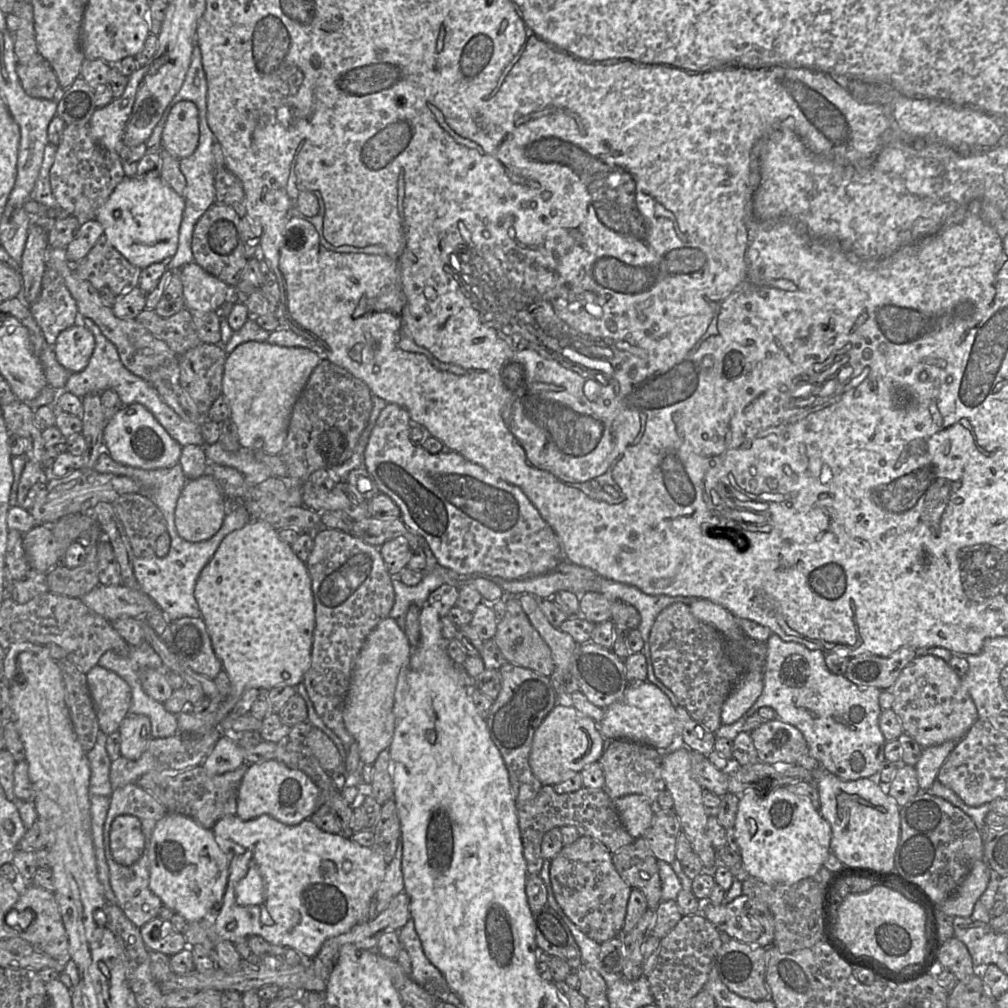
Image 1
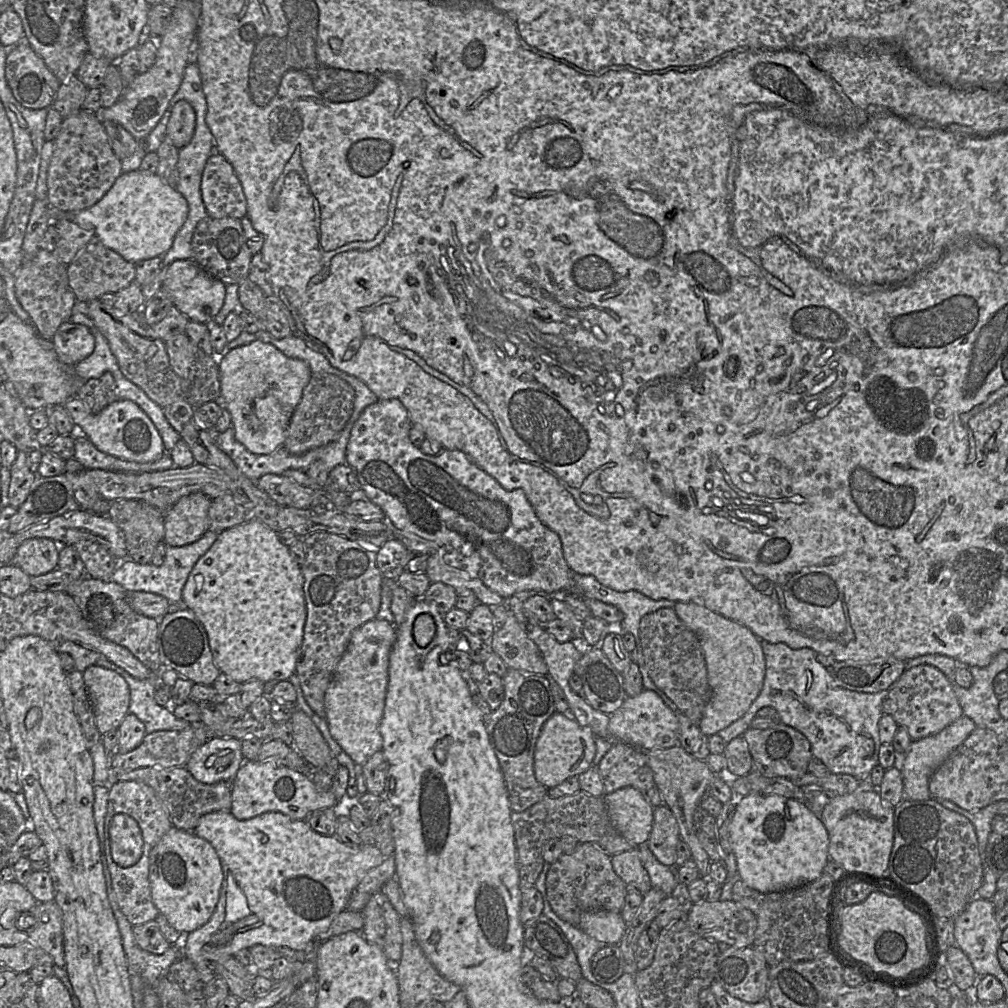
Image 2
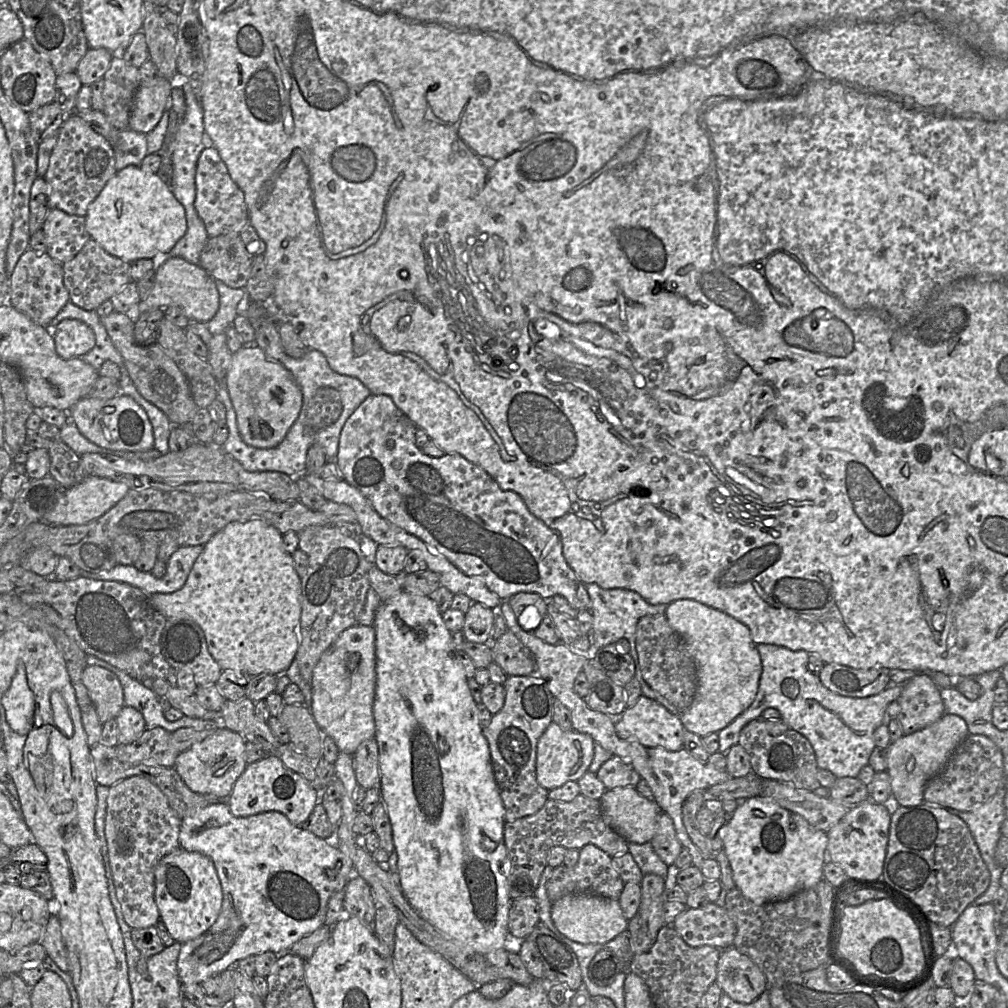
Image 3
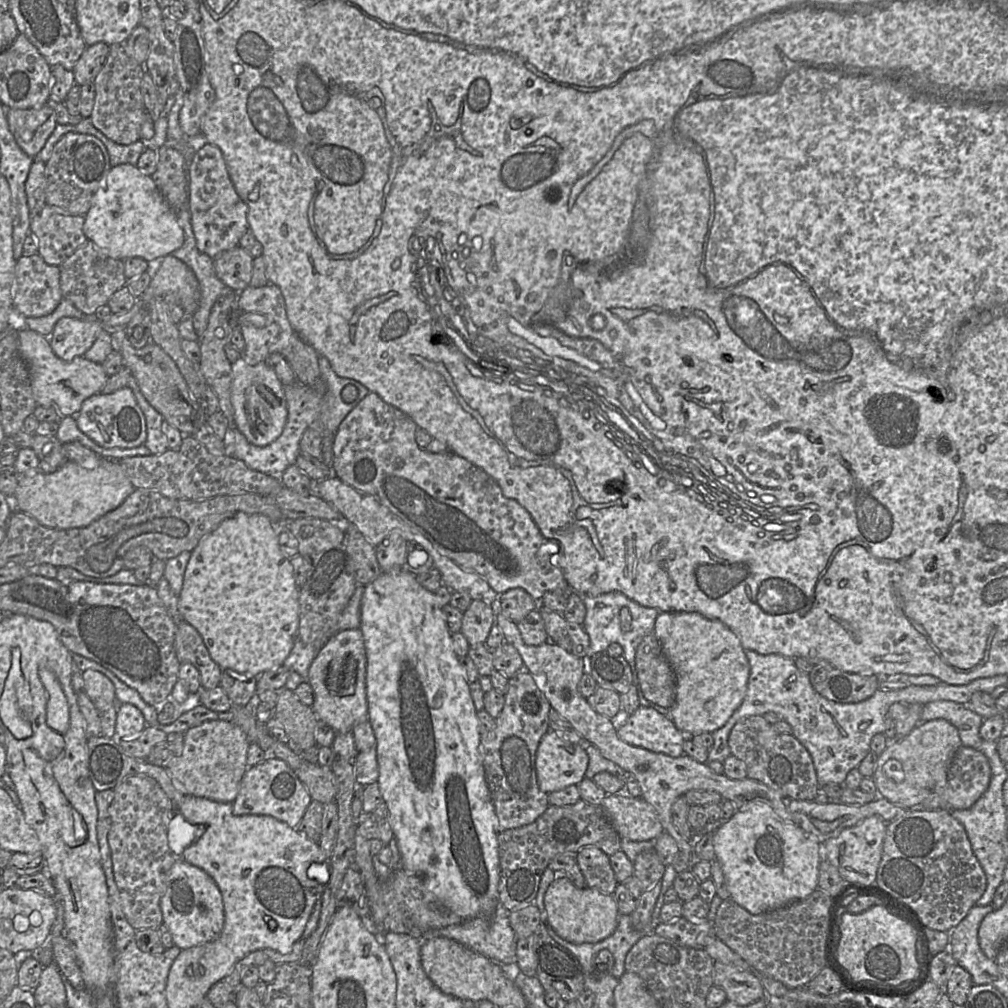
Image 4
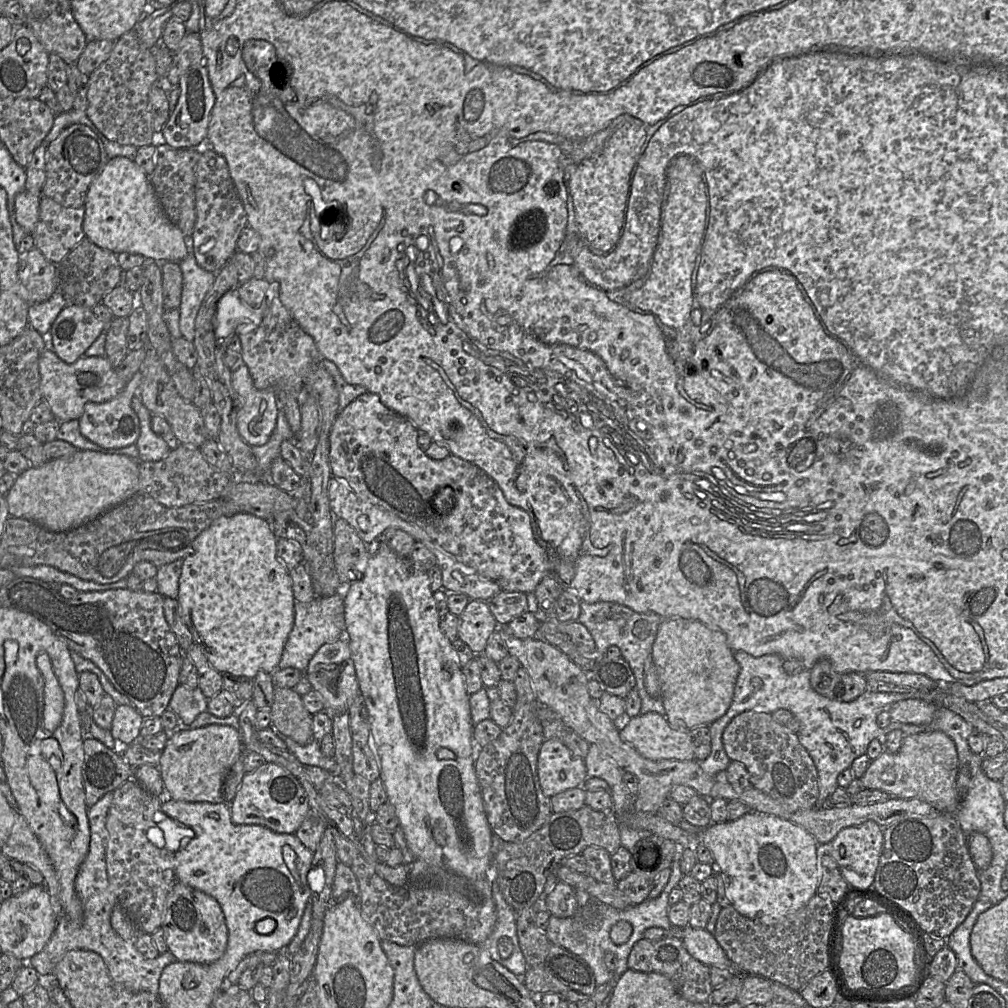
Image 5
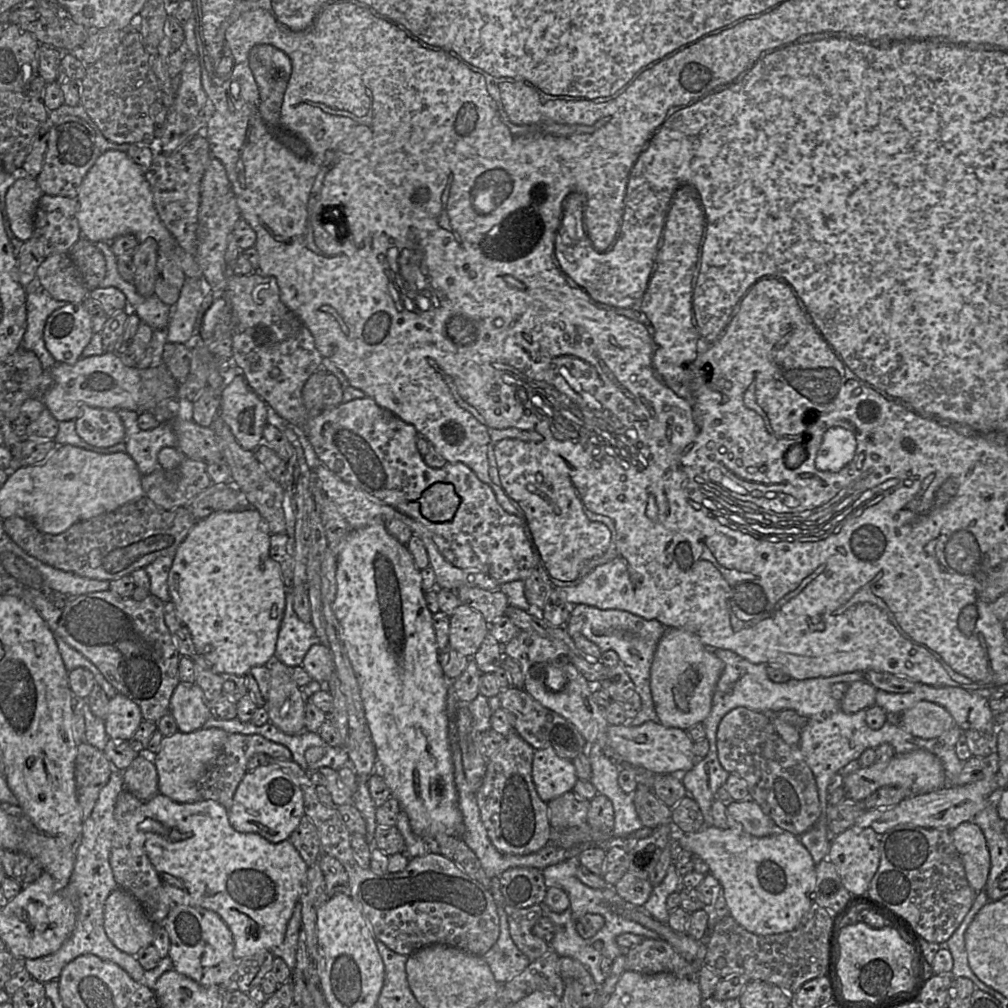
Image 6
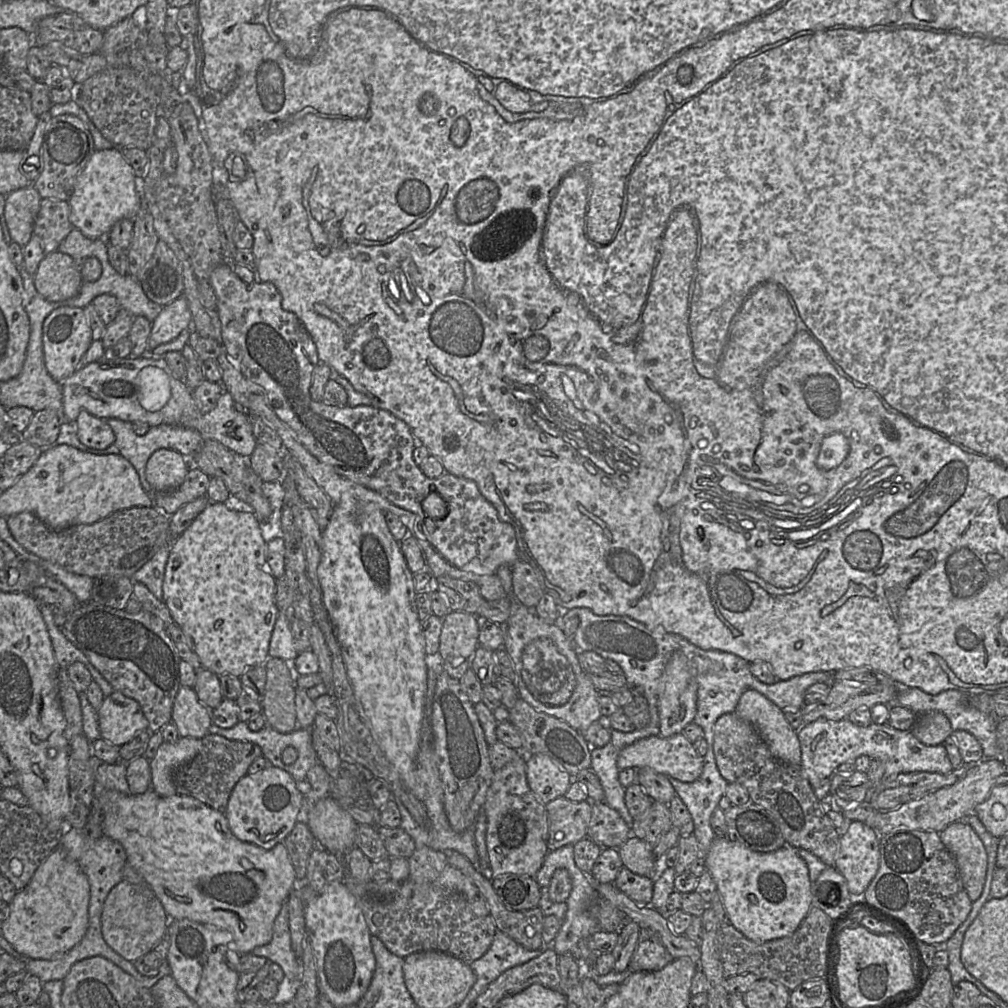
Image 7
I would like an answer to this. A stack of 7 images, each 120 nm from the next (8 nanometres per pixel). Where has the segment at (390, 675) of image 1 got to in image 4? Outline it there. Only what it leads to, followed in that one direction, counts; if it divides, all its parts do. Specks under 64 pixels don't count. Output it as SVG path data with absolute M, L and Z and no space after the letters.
M348 629L336 633L320 649L310 665L307 681L314 696L311 708L317 719L329 725L336 733L350 732L355 725L368 720L366 672L367 657L360 629Z

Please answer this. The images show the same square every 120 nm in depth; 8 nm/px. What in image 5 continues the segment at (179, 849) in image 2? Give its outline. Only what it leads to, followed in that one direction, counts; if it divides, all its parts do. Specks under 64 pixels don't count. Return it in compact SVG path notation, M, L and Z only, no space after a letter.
M179 881L168 894L162 928L169 952L180 962L209 964L220 959L227 948L228 929L218 901Z

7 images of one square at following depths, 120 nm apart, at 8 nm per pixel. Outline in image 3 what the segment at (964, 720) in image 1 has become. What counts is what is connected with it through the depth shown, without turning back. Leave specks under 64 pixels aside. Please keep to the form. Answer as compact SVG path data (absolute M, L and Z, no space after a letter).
M917 674L902 685L898 698L900 712L896 719L904 735L930 726L945 714L941 688L926 674Z

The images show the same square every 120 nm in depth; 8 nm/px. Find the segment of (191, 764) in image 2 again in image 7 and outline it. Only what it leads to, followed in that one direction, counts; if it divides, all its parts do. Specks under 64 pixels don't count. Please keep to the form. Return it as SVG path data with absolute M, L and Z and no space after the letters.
M180 737L176 742L163 741L156 755L150 760L151 789L158 795L177 795L174 773L182 765L190 762L200 752L202 740Z

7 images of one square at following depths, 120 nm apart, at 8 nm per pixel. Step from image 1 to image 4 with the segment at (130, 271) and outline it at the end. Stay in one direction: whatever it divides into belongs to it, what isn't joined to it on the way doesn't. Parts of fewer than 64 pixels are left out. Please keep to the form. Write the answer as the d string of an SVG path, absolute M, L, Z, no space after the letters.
M88 239L58 267L60 287L64 299L69 300L84 314L92 315L98 307L106 305L109 298L125 286L127 281L123 260L108 256Z

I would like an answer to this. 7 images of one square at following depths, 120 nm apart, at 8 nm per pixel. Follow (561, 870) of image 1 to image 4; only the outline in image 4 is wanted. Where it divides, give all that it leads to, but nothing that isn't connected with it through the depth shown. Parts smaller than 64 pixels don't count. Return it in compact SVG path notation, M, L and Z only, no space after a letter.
M595 846L582 847L576 853L576 862L589 888L612 895L618 885L607 854Z

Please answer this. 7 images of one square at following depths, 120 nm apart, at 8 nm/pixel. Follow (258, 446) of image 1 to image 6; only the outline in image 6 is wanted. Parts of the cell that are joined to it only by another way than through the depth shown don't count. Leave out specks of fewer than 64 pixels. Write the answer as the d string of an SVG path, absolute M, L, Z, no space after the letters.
M238 375L221 395L219 416L230 427L238 443L247 451L255 451L264 443L263 429L268 423L269 406L250 388L244 375Z

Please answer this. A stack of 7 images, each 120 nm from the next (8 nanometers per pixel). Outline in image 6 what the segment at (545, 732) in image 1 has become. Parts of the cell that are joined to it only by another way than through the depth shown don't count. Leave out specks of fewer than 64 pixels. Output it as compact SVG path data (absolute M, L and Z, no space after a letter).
M546 748L534 752L532 780L540 799L547 803L572 791L578 778L571 760L559 757L552 748Z

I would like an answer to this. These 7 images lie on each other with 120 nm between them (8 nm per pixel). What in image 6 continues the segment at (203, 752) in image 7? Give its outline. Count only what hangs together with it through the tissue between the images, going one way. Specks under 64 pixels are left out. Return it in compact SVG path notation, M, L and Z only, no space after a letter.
M229 734L215 763L199 781L199 794L202 800L213 800L229 810L234 793L247 772L248 761L256 754L265 754L276 759L291 760L291 752L285 746L272 742L261 735Z

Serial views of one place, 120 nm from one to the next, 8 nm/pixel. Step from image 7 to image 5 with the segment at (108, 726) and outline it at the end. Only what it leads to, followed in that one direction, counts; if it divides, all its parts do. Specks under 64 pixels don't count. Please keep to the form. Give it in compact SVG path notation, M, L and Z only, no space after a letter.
M133 705L116 706L110 729L116 745L126 747L137 742L140 739L143 719Z

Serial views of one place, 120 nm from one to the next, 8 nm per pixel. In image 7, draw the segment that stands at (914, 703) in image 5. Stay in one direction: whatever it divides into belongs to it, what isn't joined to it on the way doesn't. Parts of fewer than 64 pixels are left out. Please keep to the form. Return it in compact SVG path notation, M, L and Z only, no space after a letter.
M930 711L919 715L910 731L924 745L936 746L943 744L953 729L943 713Z

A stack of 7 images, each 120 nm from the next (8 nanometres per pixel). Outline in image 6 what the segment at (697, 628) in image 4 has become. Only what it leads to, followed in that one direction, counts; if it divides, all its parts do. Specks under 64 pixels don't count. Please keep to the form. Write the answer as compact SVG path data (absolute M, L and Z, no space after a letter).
M667 628L658 642L651 666L651 692L660 723L687 731L709 715L724 663L700 638L685 629Z

